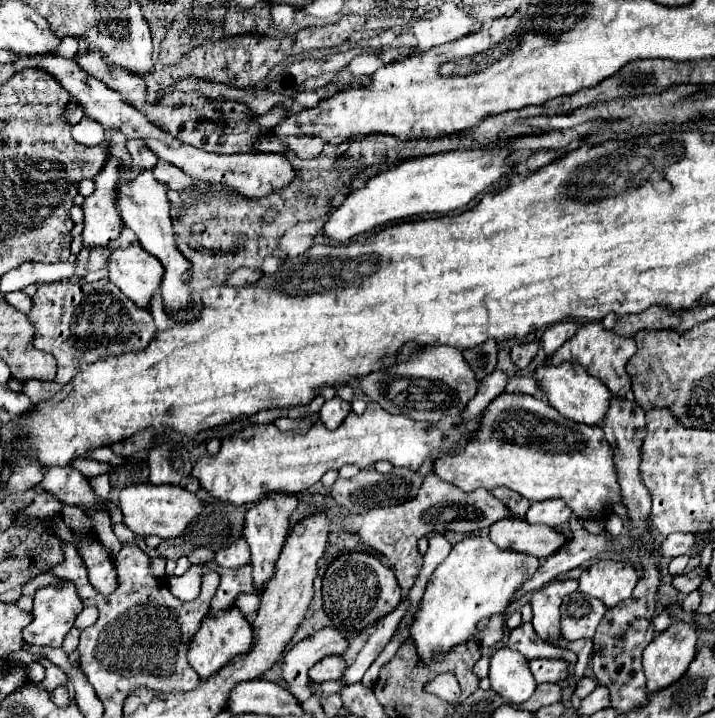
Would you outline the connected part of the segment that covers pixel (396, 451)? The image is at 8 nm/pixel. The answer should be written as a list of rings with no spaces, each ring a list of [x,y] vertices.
[[[368,402],[362,416],[350,412],[336,430],[326,430],[320,420],[304,436],[280,432],[274,424],[252,424],[240,434],[222,440],[222,448],[216,458],[204,456],[200,462],[196,462],[192,476],[200,480],[208,494],[222,502],[252,504],[272,492],[298,494],[320,482],[328,470],[340,470],[346,464],[370,468],[380,460],[388,460],[394,466],[418,470],[434,448],[438,448],[442,454],[448,450],[462,450],[470,434],[478,428],[478,422],[480,418],[460,424],[458,416],[442,418],[442,422],[432,426],[414,422],[406,416],[388,414],[376,402]]]

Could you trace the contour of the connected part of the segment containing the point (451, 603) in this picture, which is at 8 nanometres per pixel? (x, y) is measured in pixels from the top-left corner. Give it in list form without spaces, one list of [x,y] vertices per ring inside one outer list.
[[[470,536],[458,542],[448,558],[438,564],[426,586],[420,612],[412,624],[412,638],[424,662],[446,654],[452,646],[476,636],[476,624],[498,612],[508,612],[512,594],[540,566],[540,560],[522,552],[502,550],[488,536]]]

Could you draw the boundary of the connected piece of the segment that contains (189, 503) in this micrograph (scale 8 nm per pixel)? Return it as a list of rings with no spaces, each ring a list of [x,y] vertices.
[[[134,484],[128,486],[120,492],[120,508],[124,514],[124,524],[138,536],[158,536],[158,538],[176,538],[180,536],[186,526],[204,510],[204,502],[180,488],[180,486],[172,486],[172,484],[162,484],[162,486],[154,486],[154,484]]]

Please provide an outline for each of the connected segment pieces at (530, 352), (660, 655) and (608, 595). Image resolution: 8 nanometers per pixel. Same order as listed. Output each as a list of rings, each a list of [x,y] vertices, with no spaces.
[[[536,342],[516,344],[516,346],[512,346],[512,360],[514,360],[514,364],[516,364],[520,370],[524,370],[524,368],[534,360],[536,352],[538,352],[538,344],[536,344]]]
[[[673,622],[664,632],[654,636],[650,646],[644,650],[644,674],[648,680],[648,692],[664,690],[668,684],[674,684],[678,678],[682,678],[682,674],[686,674],[696,654],[696,640],[698,634],[692,622]]]
[[[600,560],[580,574],[580,592],[602,600],[608,608],[628,600],[638,582],[636,570],[626,562]]]

